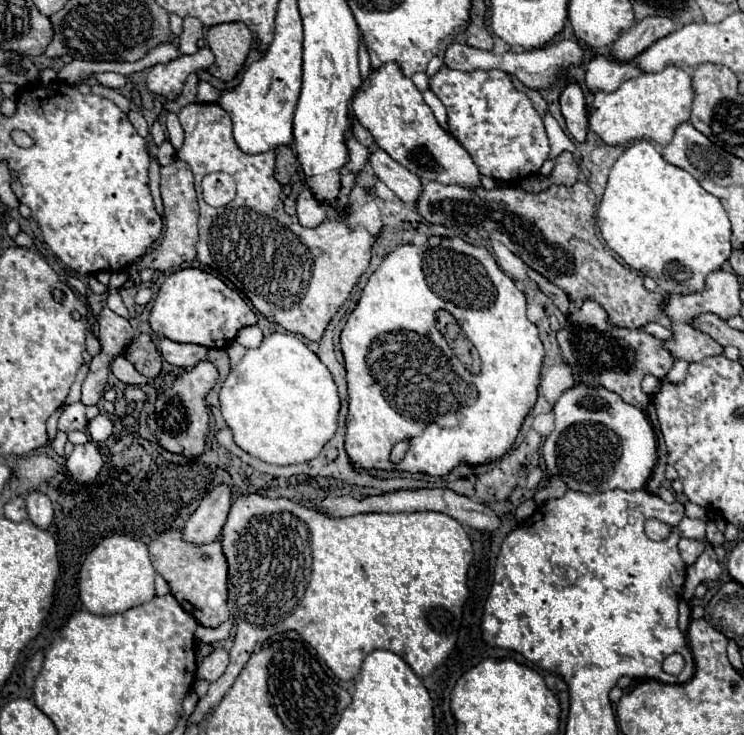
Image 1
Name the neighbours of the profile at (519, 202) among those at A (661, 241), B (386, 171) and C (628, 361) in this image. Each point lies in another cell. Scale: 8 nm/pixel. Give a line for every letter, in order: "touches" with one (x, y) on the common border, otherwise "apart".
A: touches (609, 249)
B: touches (419, 193)
C: touches (607, 313)

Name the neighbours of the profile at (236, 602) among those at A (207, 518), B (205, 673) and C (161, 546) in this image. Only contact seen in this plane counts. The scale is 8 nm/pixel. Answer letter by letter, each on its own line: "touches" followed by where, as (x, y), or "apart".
A: touches (225, 520)
B: touches (224, 670)
C: touches (226, 578)

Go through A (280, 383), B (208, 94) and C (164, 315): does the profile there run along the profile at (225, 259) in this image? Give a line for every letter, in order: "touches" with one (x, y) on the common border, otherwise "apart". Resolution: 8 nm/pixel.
A: touches (290, 332)
B: touches (205, 102)
C: touches (218, 275)

